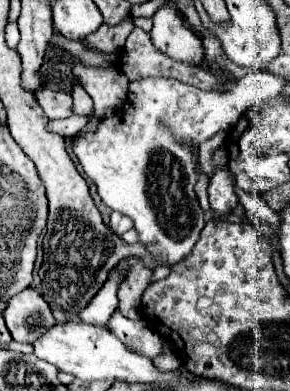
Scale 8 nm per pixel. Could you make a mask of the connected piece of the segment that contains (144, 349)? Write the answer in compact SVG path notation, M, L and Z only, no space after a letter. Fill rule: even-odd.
M116 308L112 318L108 320L108 330L120 338L130 350L154 360L164 350L162 336L146 322L134 322L122 316L122 312Z

